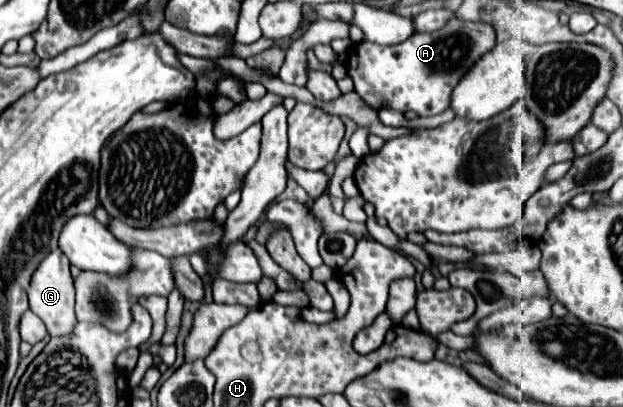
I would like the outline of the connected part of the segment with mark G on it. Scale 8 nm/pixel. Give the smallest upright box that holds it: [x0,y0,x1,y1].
[29,249,75,337]

